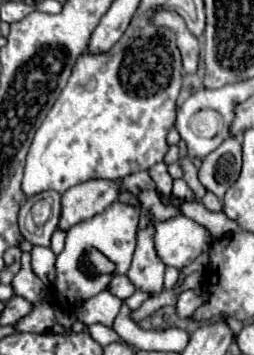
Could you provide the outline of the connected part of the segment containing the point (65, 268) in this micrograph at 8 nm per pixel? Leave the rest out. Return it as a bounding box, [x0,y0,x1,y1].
[50,201,140,311]

